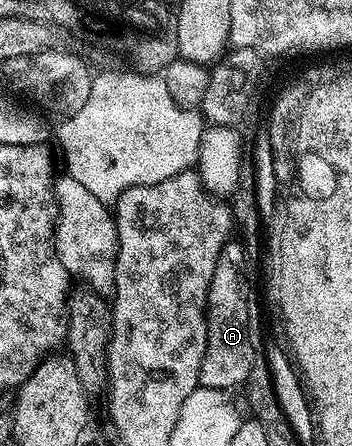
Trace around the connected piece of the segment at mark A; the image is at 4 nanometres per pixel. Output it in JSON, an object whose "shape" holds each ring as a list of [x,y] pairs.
{"shape":[[[240,240],[225,242],[223,251],[215,263],[215,275],[211,275],[209,294],[205,304],[207,323],[207,347],[203,351],[203,363],[199,367],[198,386],[203,389],[224,389],[244,386],[253,366],[258,364],[261,337],[261,305],[257,302],[257,289],[249,278],[245,266],[247,252]]]}

